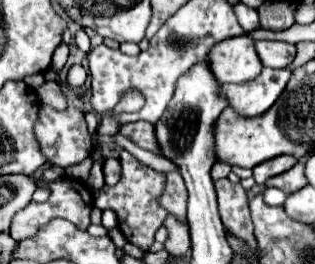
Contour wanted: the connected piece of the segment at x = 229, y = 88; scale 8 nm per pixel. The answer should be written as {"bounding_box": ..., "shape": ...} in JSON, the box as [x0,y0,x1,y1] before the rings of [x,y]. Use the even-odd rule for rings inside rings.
{"bounding_box":[221,68,291,118],"shape":[[[263,68],[261,74],[243,84],[223,84],[221,86],[221,98],[229,102],[229,106],[247,118],[261,116],[265,110],[269,110],[279,94],[285,90],[289,82],[291,72],[287,68],[283,70],[273,70],[273,68]]]}

